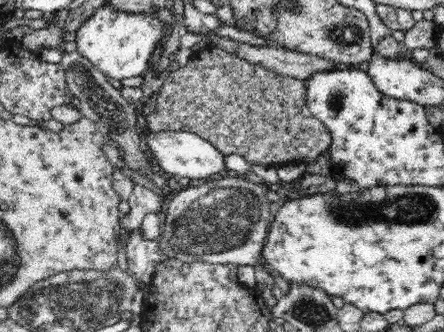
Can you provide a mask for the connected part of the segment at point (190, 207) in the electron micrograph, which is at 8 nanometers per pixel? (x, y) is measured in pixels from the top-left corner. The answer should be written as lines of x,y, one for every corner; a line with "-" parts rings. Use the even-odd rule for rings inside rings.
220,177
208,180
200,185
186,186
180,191
169,193
163,227
158,239
159,253
163,257
176,258
185,264
206,262
232,265
258,265
258,257
264,247
270,222
271,201
266,197
266,189
258,183
238,177

